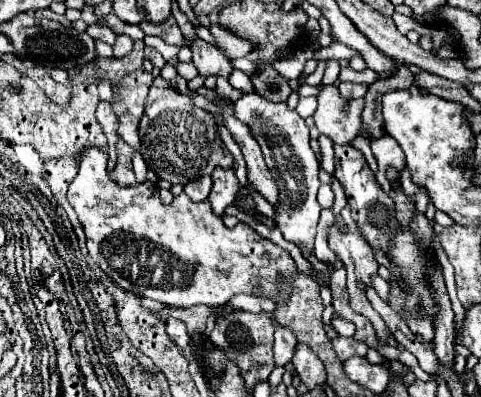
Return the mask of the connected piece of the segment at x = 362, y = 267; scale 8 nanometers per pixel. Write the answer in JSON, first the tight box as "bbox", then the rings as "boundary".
{"bbox":[329,227,389,343],"boundary":[[[331,227],[329,231],[329,245],[347,269],[347,291],[351,297],[353,311],[365,315],[373,323],[379,339],[387,343],[389,329],[383,323],[383,319],[377,317],[377,313],[365,297],[365,287],[371,285],[371,275],[375,275],[379,267],[373,257],[373,249],[361,235],[341,233],[337,227]]]}

